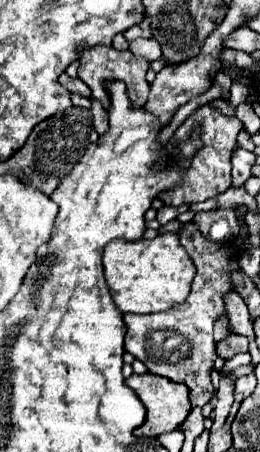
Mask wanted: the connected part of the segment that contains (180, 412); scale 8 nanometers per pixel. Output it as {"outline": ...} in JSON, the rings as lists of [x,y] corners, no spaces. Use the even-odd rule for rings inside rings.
{"outline":[[[133,374],[131,378],[125,380],[129,388],[133,388],[137,392],[137,396],[141,398],[141,402],[145,404],[147,408],[147,416],[145,416],[145,422],[135,428],[135,436],[159,436],[163,432],[171,432],[171,430],[177,430],[183,420],[187,418],[187,414],[191,412],[191,404],[189,404],[189,390],[185,384],[179,384],[179,382],[173,382],[173,380],[167,380],[163,376],[155,376],[155,374]]]}

